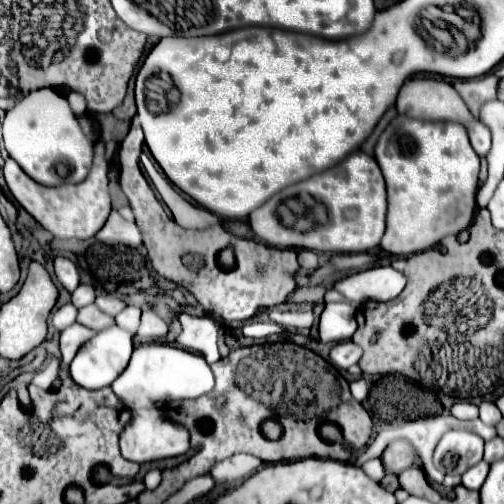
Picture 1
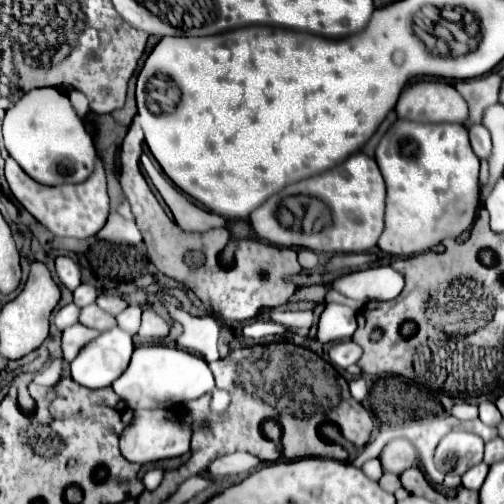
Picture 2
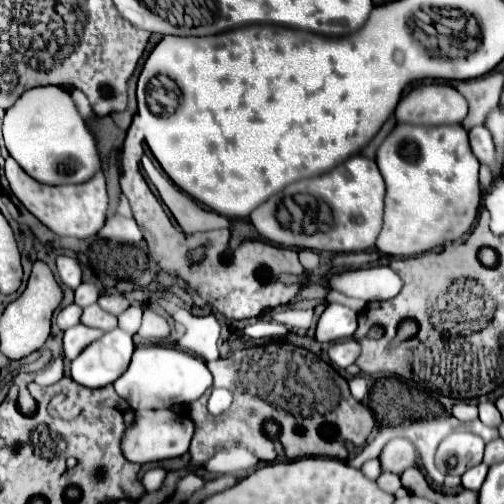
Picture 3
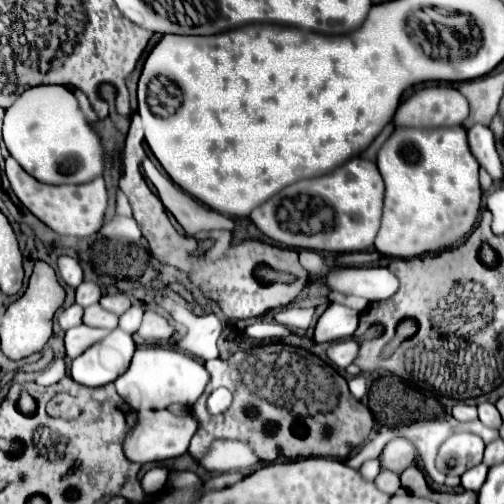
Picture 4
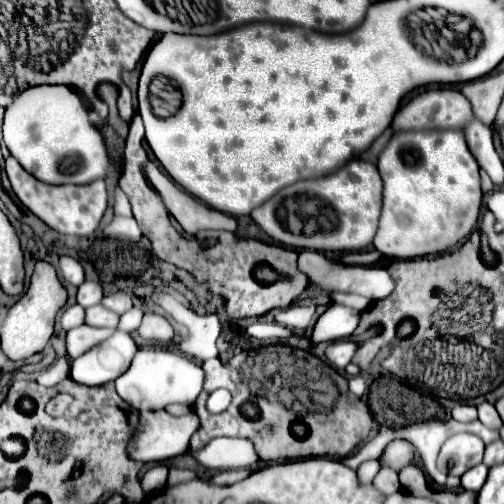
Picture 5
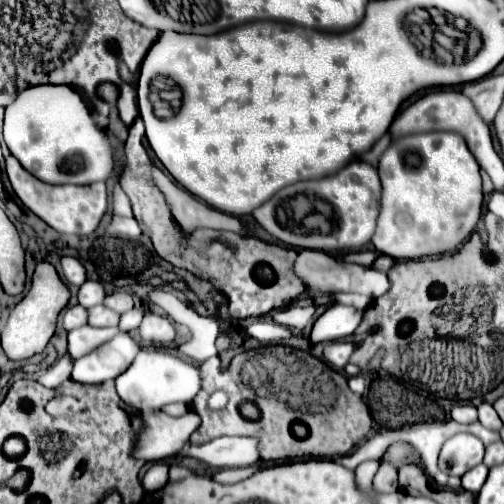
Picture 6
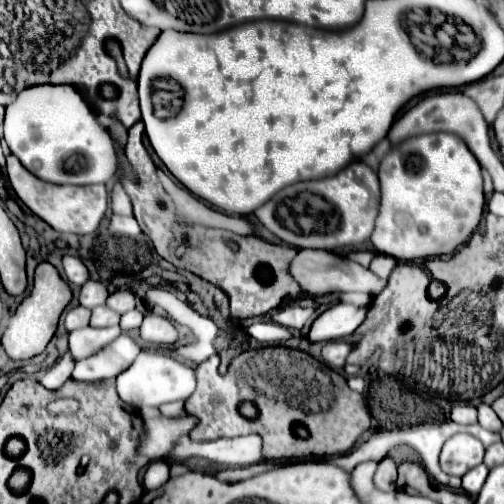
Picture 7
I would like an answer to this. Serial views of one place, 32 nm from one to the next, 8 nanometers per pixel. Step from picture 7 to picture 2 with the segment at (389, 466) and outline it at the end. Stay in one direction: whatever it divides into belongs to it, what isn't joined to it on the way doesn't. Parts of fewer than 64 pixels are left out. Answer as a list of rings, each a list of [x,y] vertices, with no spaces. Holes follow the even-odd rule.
[[[384,474],[384,476],[378,480],[378,484],[380,484],[386,492],[396,492],[396,490],[400,488],[400,480],[398,480],[396,474]]]

